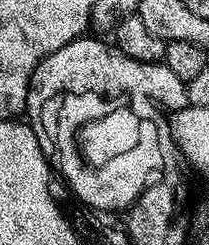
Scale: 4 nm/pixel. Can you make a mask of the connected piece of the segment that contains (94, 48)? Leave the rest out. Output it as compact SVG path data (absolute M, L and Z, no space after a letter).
M84 35L77 38L73 43L69 43L65 47L61 47L57 51L53 51L53 55L49 55L35 69L35 73L31 76L31 87L27 91L27 107L26 116L29 118L29 124L34 129L37 139L48 146L50 152L54 154L57 151L57 143L50 143L49 135L51 131L51 117L59 115L59 109L55 109L55 105L63 105L63 101L69 97L65 87L73 89L121 89L127 90L125 81L137 81L137 77L143 77L145 87L147 89L155 89L155 95L160 96L160 100L168 110L186 109L187 104L187 86L184 81L177 79L177 75L173 75L173 71L169 71L169 67L162 63L141 63L137 59L129 59L129 55L125 55L114 44L106 45L103 41L98 41L92 35Z

